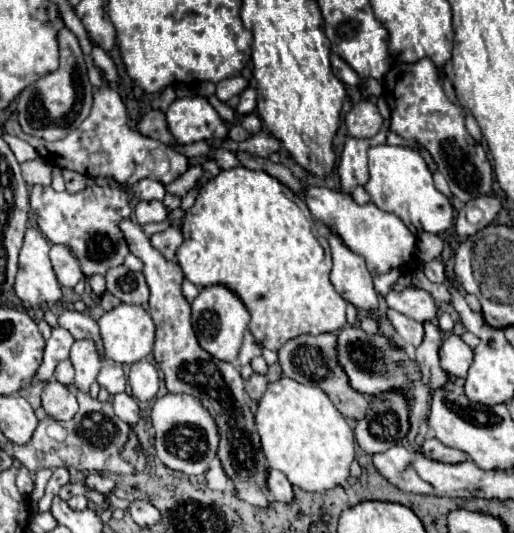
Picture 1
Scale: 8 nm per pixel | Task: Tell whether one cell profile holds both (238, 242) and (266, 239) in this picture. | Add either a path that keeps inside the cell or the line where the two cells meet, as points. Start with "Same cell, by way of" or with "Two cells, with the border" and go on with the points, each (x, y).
Same cell, by way of (253, 245)

